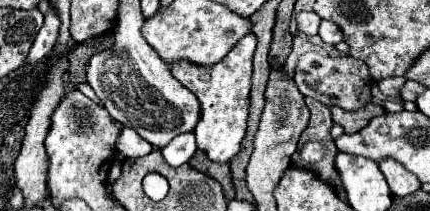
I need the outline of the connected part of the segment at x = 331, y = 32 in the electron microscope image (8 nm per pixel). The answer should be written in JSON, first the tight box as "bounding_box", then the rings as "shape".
{"bounding_box":[319,21,343,45],"shape":[[[321,21],[319,27],[319,35],[327,45],[337,45],[343,41],[343,31],[339,29],[339,25],[335,25],[333,21]]]}

